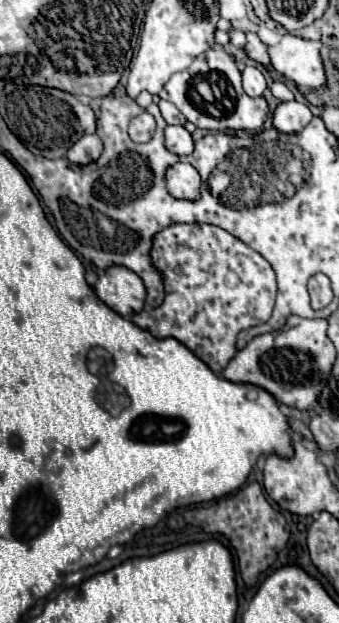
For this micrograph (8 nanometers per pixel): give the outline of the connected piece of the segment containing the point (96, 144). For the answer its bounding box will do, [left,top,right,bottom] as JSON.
[66,134,102,164]

